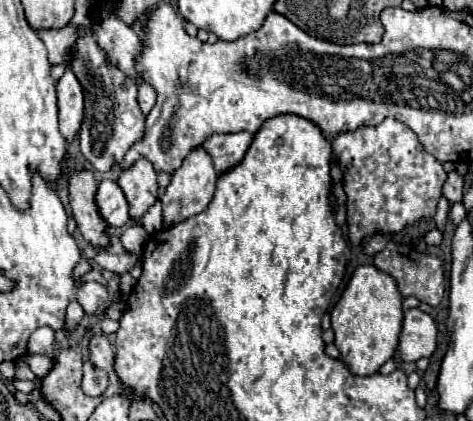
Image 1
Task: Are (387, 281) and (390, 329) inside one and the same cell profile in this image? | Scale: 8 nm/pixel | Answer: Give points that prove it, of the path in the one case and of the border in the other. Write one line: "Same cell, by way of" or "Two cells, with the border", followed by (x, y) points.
Same cell, by way of (394, 323)

